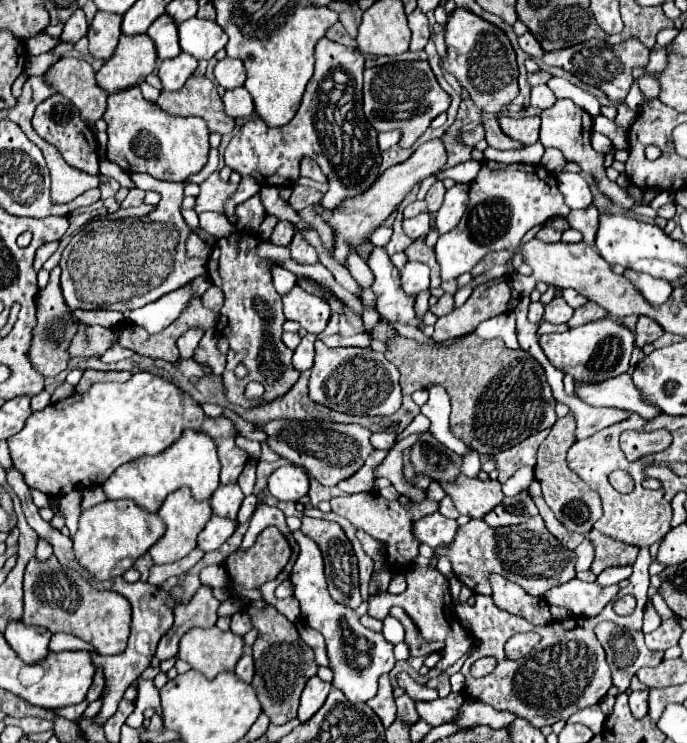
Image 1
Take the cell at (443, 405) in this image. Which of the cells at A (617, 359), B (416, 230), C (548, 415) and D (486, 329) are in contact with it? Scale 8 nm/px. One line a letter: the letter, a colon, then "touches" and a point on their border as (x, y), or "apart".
A: apart
B: apart
C: touches (449, 415)
D: apart

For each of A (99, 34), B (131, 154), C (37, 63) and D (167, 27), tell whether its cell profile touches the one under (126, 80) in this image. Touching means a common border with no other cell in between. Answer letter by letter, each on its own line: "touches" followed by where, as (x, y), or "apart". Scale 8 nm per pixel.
A: touches (115, 48)
B: touches (124, 88)
C: apart
D: touches (154, 46)

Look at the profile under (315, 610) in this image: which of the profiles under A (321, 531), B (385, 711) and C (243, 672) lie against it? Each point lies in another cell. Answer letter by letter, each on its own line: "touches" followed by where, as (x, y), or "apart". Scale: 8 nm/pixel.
A: touches (324, 569)
B: touches (377, 687)
C: apart

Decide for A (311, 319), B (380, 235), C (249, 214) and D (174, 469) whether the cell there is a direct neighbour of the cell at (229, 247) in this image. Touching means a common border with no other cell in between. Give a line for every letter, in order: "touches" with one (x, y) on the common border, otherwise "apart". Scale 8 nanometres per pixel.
A: touches (282, 308)
B: apart
C: touches (246, 232)
D: apart

